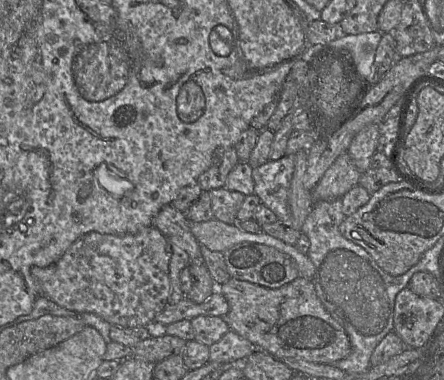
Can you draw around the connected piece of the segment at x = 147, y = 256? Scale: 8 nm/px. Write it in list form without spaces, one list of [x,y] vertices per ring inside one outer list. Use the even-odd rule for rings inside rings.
[[[148,226],[138,233],[113,235],[100,232],[89,232],[79,237],[74,243],[65,251],[63,256],[54,264],[48,267],[33,267],[31,269],[32,276],[38,285],[39,296],[44,295],[57,305],[74,311],[75,313],[93,313],[110,325],[116,325],[123,328],[146,327],[149,325],[155,316],[159,314],[167,306],[170,295],[170,278],[169,278],[169,262],[170,257],[166,251],[167,238],[154,226]]]

